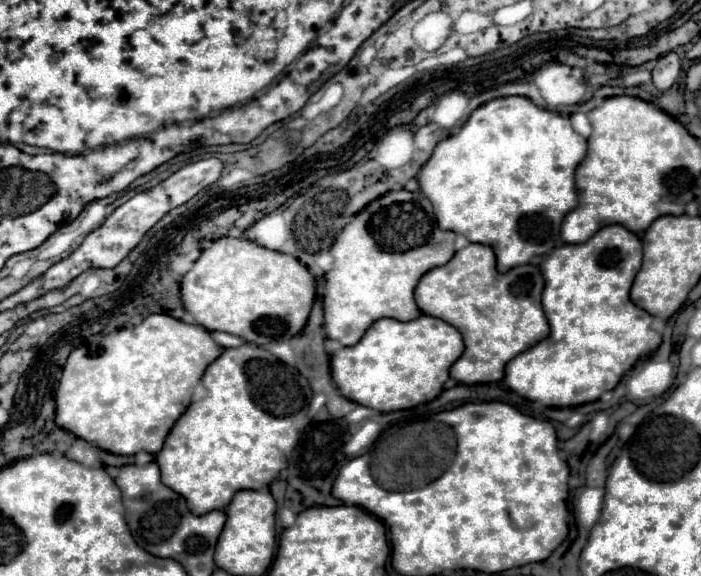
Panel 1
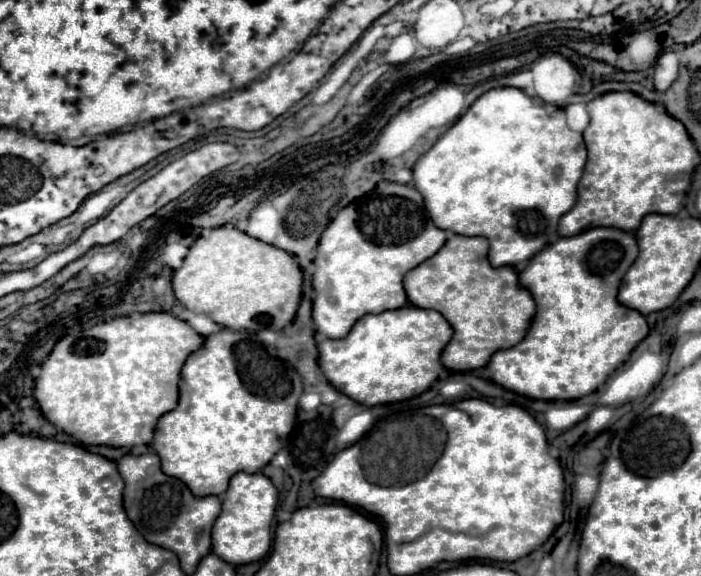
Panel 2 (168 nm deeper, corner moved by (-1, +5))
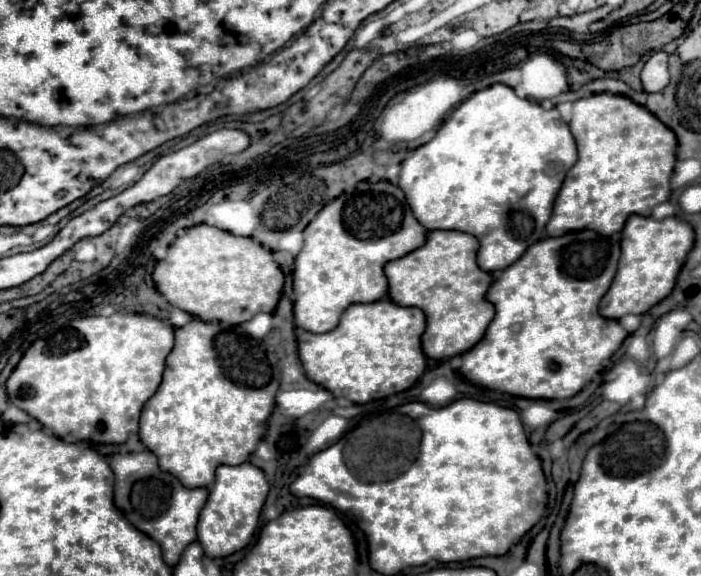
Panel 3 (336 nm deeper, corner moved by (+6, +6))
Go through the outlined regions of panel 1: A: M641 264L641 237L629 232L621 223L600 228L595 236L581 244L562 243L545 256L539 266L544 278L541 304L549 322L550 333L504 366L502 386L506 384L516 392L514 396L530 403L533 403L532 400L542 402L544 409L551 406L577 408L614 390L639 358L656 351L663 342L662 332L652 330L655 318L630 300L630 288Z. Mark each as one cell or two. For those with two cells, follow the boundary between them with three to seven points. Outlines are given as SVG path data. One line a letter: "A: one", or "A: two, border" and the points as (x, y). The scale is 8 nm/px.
A: one

